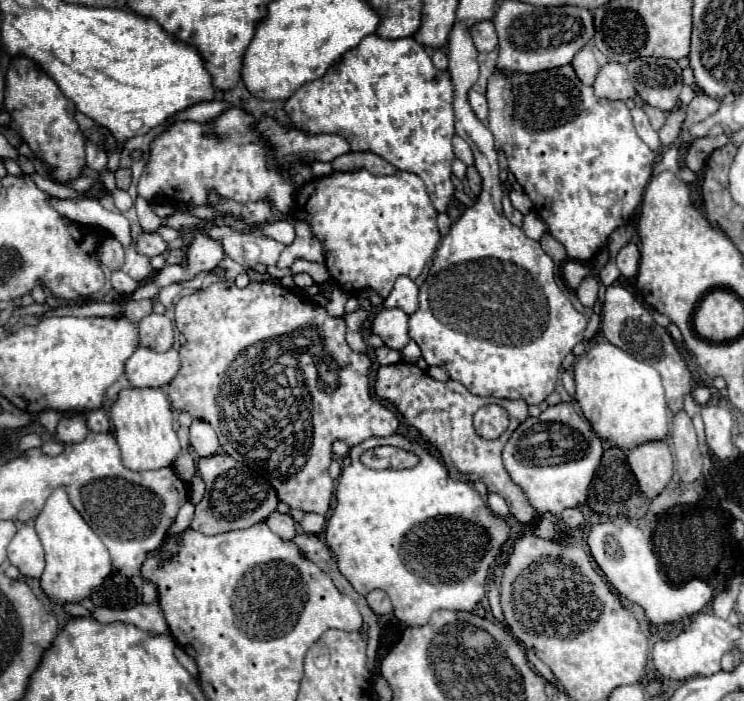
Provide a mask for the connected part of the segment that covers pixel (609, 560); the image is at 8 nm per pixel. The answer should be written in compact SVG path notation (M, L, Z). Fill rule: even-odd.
M604 522L592 526L588 534L588 546L592 558L608 578L608 582L618 590L626 600L640 604L648 620L656 626L660 624L682 624L702 612L714 598L712 586L706 580L688 580L684 584L672 584L656 556L652 542L644 536L640 526L632 522Z

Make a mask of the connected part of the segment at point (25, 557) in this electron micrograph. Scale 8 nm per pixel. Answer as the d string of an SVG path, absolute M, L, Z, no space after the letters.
M24 524L8 546L8 560L28 578L40 578L44 572L44 550L32 524Z

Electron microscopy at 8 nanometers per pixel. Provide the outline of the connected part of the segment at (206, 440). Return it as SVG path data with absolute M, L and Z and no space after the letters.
M194 420L190 424L190 444L198 456L214 456L220 450L214 428L202 420Z

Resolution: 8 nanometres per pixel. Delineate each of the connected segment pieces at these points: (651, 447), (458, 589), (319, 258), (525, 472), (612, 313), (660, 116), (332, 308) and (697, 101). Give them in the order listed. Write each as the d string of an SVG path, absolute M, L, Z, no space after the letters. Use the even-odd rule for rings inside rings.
M666 440L644 442L628 452L628 464L648 498L656 498L672 480L674 462Z
M400 434L388 436L388 438L368 438L368 440L364 440L362 444L354 446L354 448L350 450L350 460L352 460L352 464L350 464L348 468L344 468L342 474L340 474L340 478L338 478L336 506L334 506L334 510L332 510L332 516L330 516L328 522L326 522L326 532L324 532L324 534L326 534L326 544L332 546L332 552L336 554L338 570L348 578L348 582L354 586L354 590L356 590L358 594L362 594L362 596L366 596L366 594L372 592L372 590L382 590L382 592L386 592L388 598L392 600L396 618L398 618L402 624L406 624L406 626L424 626L424 624L428 624L432 612L436 612L436 610L472 612L472 610L480 604L480 600L486 596L488 570L494 566L494 562L496 562L496 558L498 558L498 554L500 554L500 550L502 550L502 544L510 538L510 524L508 524L504 518L496 516L468 482L464 482L464 480L454 480L454 478L448 474L446 466L444 466L440 460L436 460L436 458L428 452L428 448L422 446L422 444L418 444L416 440L408 440L408 438L400 436ZM394 442L400 442L402 448L416 452L418 458L420 458L420 464L414 466L414 468L408 468L408 470L370 470L370 468L366 468L366 466L360 462L360 448L374 448L374 446L382 446L382 444L394 446Z
M288 216L295 229L296 240L292 242L290 248L286 248L276 266L278 268L290 268L294 260L302 258L302 260L310 260L310 262L324 262L324 248L322 242L312 234L309 225L301 220L296 220L292 216Z
M560 402L548 406L538 418L526 418L506 442L502 458L512 480L526 484L526 494L536 510L560 514L588 500L590 482L594 480L602 454L602 440L596 436L590 422L574 404Z
M618 284L608 286L608 290L606 290L604 308L602 308L602 332L614 346L622 348L628 354L638 354L634 358L640 358L640 360L656 366L656 370L660 372L662 382L664 382L666 402L668 402L670 410L674 414L676 414L676 410L682 410L682 398L686 392L692 390L692 386L690 386L692 376L690 376L686 362L682 360L682 356L680 356L678 348L674 346L666 328L658 326L652 318L652 312L648 308L644 308L644 304L640 304L626 288L622 288Z
M644 104L644 112L648 114L648 118L650 118L650 124L652 124L652 128L654 128L654 130L660 130L660 128L664 126L664 122L666 122L666 112L662 112L662 110L656 110L656 108L648 106L648 104Z
M334 284L330 302L328 302L328 306L326 306L328 314L332 314L332 316L344 316L344 304L346 304L348 298L350 298L350 294L348 294L344 288L340 288L338 284Z
M696 94L694 100L692 100L692 102L688 104L688 108L686 108L686 122L684 122L684 126L682 126L682 140L689 144L692 141L692 137L688 134L688 128L690 128L692 124L696 124L696 122L706 120L706 118L712 116L714 112L718 112L720 106L722 106L720 100L714 100L714 98L710 98L710 96L706 96L706 94Z

